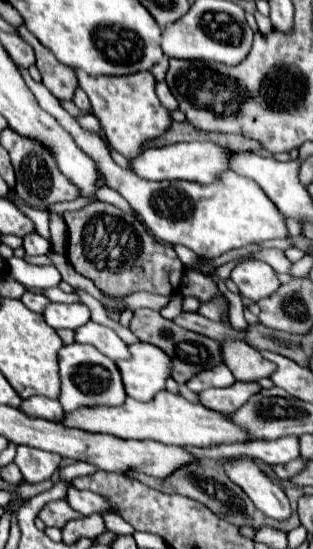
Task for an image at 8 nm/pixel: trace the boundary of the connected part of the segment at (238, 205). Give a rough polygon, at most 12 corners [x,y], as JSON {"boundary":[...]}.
{"boundary":[[18,68],[156,240],[202,258],[288,236],[254,180],[140,180]]}

